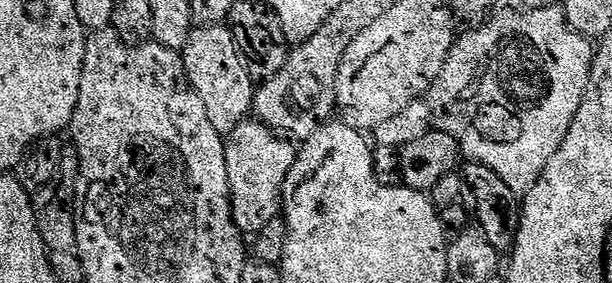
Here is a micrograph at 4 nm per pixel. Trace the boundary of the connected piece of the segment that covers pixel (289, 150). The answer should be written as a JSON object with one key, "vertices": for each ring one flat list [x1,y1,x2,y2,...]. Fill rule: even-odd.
{"vertices":[[251,122,238,124,232,132,227,132,224,141,232,211,240,211,240,203,248,203,248,211,268,211,268,203,272,203,273,213,279,216,282,211,284,182,296,160,297,148,287,138,271,131,266,124],[240,191,244,191,244,195,240,195]]}

